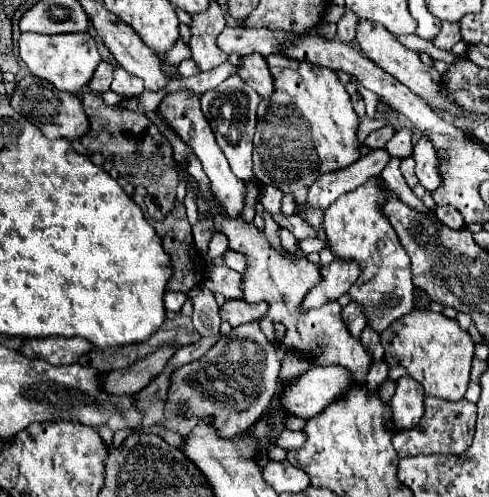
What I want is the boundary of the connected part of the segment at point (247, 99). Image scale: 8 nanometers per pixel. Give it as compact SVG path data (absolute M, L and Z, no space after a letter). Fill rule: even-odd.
M229 76L215 90L205 92L201 98L203 98L203 114L205 114L207 122L211 124L217 144L221 146L223 154L227 156L233 174L237 178L249 182L249 178L253 176L251 150L253 150L253 132L255 132L255 124L257 124L255 112L257 112L261 96L257 96L257 92L253 92L253 88L249 88L245 82L241 82L239 76ZM235 108L239 110L237 116L235 116Z

